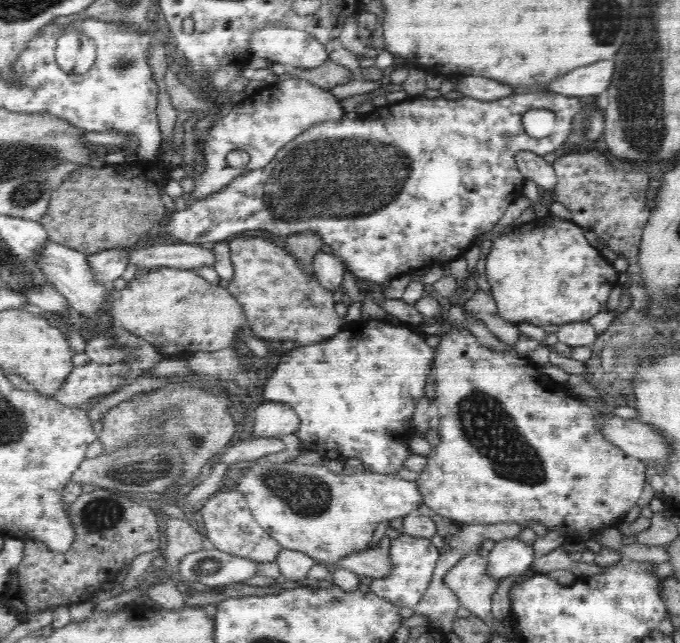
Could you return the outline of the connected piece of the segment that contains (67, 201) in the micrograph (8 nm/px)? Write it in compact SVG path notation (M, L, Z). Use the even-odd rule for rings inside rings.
M157 158L152 162L139 160L136 165L84 165L64 178L50 197L46 215L38 221L46 228L48 240L85 255L116 247L132 247L168 217L160 191L169 181L166 174L171 169Z

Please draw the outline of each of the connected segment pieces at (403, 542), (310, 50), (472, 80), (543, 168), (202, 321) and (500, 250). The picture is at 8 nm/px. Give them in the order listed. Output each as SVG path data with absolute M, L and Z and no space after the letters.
M406 533L394 538L391 540L390 548L392 570L386 578L372 579L369 585L371 592L394 603L394 605L414 609L425 596L430 579L434 574L436 562L439 560L439 554L438 548L434 547L430 538L416 538Z
M268 24L252 33L249 40L249 54L268 58L273 63L283 63L289 68L314 69L329 60L326 45L307 32Z
M457 76L455 90L462 92L464 97L476 98L481 101L495 101L510 96L514 88L478 76Z
M520 151L515 162L525 180L534 181L546 191L554 191L557 176L553 166L540 156L530 151Z
M160 267L156 271L149 271L143 276L127 281L124 289L110 290L102 312L106 312L107 318L113 320L116 325L152 343L162 356L168 358L184 359L194 352L216 352L228 348L236 339L236 332L240 328L247 330L248 327L242 303L238 302L228 289L219 284L211 284L200 277L195 269Z
M548 214L542 218L522 223L511 233L499 236L486 256L486 280L492 289L498 315L513 323L530 323L543 327L547 324L568 324L589 321L592 316L605 310L610 290L622 281L602 250L596 249L584 237L584 229L572 221L563 221Z

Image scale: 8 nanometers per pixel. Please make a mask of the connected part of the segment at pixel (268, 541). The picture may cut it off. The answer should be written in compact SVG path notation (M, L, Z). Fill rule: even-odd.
M221 489L207 498L199 506L206 529L207 540L214 549L232 554L239 558L248 558L256 563L272 563L278 558L283 547L278 544L253 517L244 495L238 490Z

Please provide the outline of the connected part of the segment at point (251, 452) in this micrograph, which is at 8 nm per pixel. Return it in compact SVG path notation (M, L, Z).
M245 437L235 446L230 446L229 451L223 452L214 464L246 464L261 457L281 455L284 451L286 451L286 446L278 438L247 439Z

